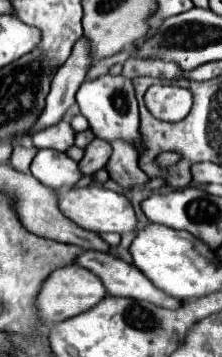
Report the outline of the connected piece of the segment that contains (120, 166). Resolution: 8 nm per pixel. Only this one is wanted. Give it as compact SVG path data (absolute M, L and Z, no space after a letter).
M113 142L113 154L107 162L109 176L123 188L135 188L145 186L149 182L149 176L137 166L137 152L133 146L125 142Z

